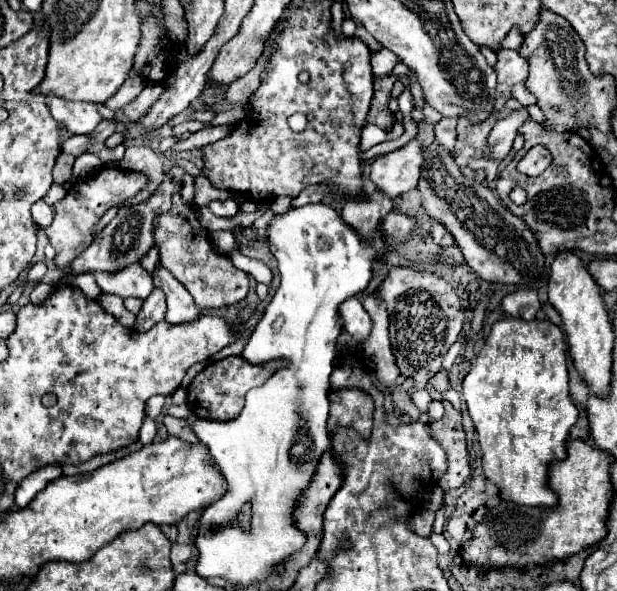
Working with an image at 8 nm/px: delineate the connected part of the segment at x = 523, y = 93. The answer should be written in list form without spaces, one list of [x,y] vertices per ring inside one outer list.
[[[515,84],[515,86],[511,88],[511,96],[513,96],[515,100],[519,100],[523,106],[531,106],[531,104],[537,102],[537,98],[535,98],[523,84]]]

